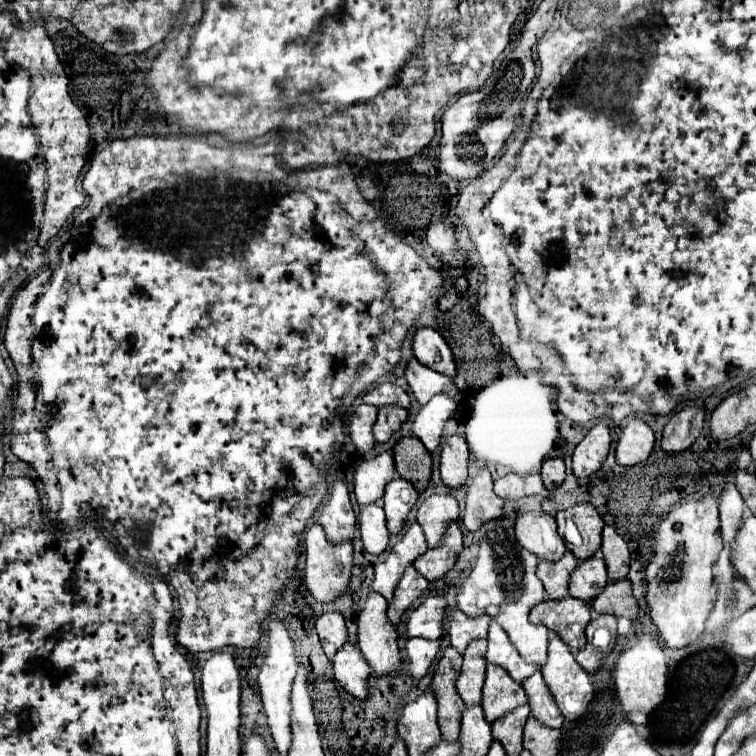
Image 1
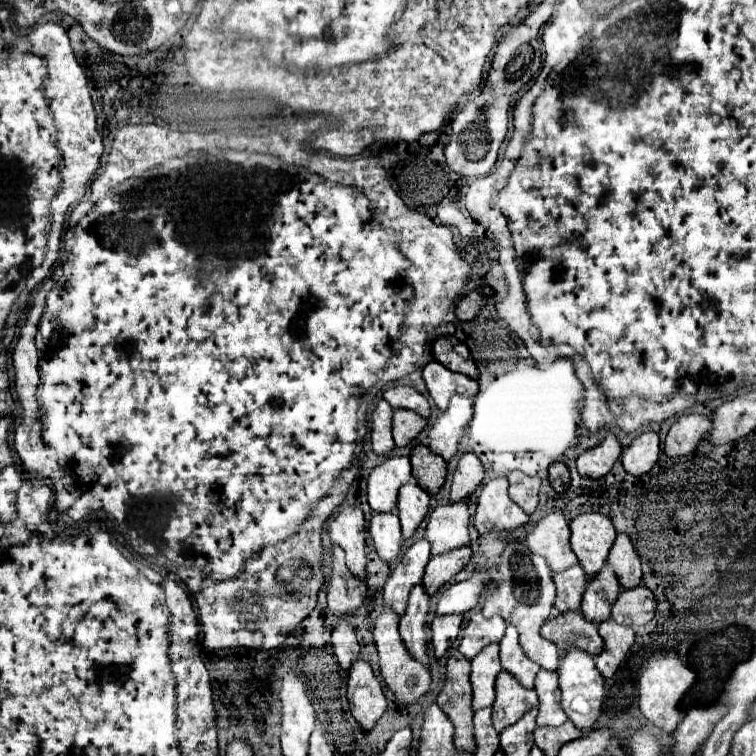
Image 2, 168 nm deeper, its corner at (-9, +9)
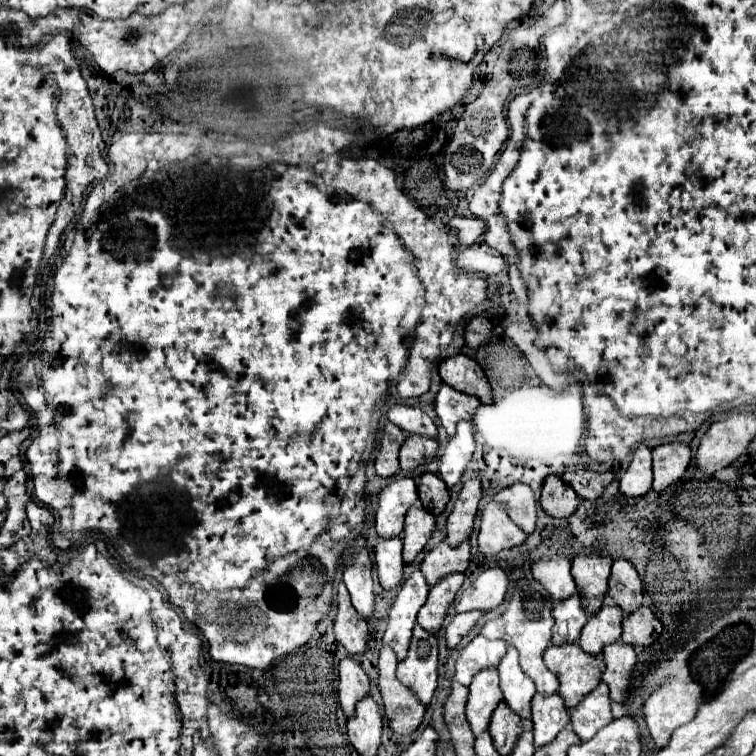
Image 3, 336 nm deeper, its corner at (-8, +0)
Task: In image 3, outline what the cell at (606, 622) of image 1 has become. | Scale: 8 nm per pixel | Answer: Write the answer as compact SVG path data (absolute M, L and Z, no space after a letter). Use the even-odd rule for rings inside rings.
M616 641L604 649L604 663L606 671L602 681L610 687L610 699L616 703L624 703L628 699L630 679L636 665L636 653L632 645L624 645Z

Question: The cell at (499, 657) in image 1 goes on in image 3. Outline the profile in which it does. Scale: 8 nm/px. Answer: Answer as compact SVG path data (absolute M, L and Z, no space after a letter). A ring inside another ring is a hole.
M508 649L504 659L500 661L500 689L504 693L506 705L510 705L512 711L516 711L520 717L530 717L530 701L536 695L536 687L532 685L530 677L524 675L518 663L516 649Z

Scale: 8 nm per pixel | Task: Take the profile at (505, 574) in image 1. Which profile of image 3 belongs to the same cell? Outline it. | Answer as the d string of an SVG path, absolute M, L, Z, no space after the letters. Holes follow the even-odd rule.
M520 579L512 599L508 601L508 609L498 619L488 621L482 627L482 635L486 639L502 639L508 645L516 647L520 653L520 667L534 681L536 691L542 695L552 695L558 691L558 679L550 669L546 669L544 659L542 659L552 639L552 625L554 625L552 601L548 593L544 593L544 587L534 579Z

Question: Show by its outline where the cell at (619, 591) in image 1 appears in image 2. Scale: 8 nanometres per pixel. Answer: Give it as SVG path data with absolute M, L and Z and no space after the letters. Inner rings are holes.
M647 586L625 588L611 608L611 618L619 624L647 624L653 616L653 608L645 606L647 600L653 600Z

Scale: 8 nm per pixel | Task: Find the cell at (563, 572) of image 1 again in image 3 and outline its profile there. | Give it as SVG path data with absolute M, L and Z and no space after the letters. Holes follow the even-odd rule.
M574 595L574 597L566 599L566 601L554 603L552 615L554 615L556 623L566 623L566 625L568 625L568 635L566 635L566 637L558 635L558 627L554 627L552 643L554 643L554 645L564 645L564 643L574 643L574 641L578 641L580 631L582 631L582 627L584 627L586 621L588 621L588 615L586 615L586 611L584 611L582 605L580 605L580 597Z

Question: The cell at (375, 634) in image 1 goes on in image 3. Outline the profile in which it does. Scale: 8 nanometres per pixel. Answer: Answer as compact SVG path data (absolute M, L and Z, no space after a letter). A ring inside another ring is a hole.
M382 647L380 651L380 695L386 711L386 719L390 721L388 727L392 729L394 735L410 735L414 733L422 719L424 719L424 705L420 705L418 697L398 681L396 677L396 655L392 649Z

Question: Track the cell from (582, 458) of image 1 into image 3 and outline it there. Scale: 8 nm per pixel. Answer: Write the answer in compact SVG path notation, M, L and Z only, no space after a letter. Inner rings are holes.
M578 469L578 471L568 471L564 473L564 483L570 485L580 497L594 501L596 497L602 495L602 491L606 489L606 485L612 483L614 473L606 471L606 473L594 473L588 469Z

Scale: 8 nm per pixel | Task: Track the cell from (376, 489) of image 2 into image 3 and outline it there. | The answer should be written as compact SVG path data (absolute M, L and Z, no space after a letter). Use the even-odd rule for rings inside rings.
M400 475L388 487L380 491L378 513L376 513L376 531L382 539L400 537L404 531L404 517L412 505L418 501L416 483L412 477Z

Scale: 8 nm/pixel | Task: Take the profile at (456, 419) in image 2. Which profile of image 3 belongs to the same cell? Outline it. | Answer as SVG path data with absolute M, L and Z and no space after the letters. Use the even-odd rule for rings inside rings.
M460 423L456 437L450 437L448 445L442 449L440 455L440 477L448 487L460 483L468 461L474 453L474 435L472 423Z

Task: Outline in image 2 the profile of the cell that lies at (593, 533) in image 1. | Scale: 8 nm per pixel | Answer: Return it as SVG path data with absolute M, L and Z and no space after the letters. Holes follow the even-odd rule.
M589 512L571 520L571 548L587 576L601 570L615 536L617 532L605 514Z

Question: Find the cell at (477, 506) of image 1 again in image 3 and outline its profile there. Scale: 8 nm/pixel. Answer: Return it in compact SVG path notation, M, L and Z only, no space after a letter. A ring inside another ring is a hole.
M490 501L482 511L478 545L484 557L492 557L502 549L510 549L522 545L526 533L508 517L502 505Z

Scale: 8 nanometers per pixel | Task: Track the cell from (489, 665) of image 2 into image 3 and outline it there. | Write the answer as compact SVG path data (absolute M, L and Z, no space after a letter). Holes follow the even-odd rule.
M484 669L476 673L470 685L470 695L466 703L466 717L476 737L488 731L490 717L500 701L502 701L502 691L498 685L498 671Z

